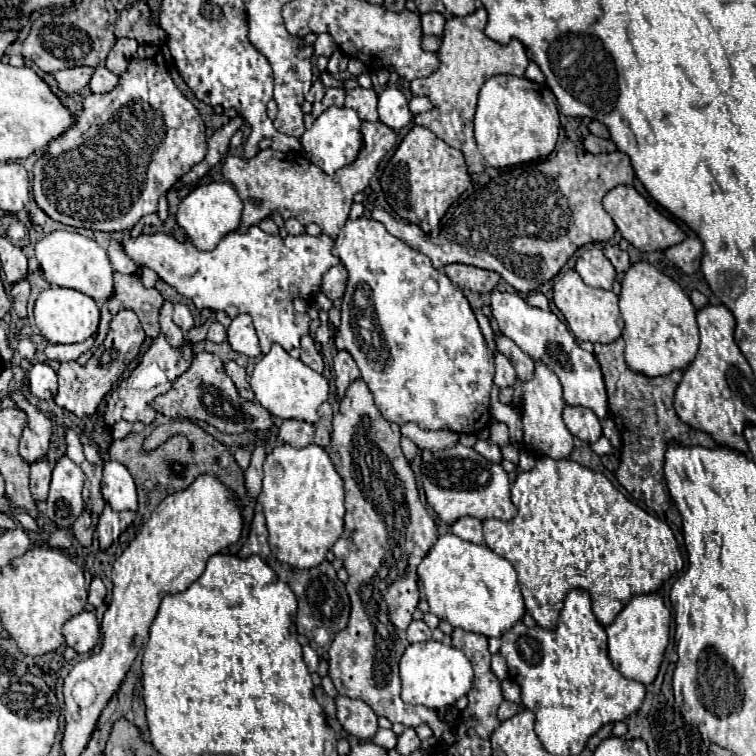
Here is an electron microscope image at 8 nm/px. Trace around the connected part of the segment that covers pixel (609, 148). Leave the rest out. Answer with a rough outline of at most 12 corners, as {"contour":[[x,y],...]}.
{"contour":[[592,134],[584,140],[584,148],[592,154],[618,150],[612,140]]}

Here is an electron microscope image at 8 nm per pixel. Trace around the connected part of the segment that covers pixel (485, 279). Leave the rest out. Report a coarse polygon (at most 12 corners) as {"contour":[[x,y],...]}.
{"contour":[[448,264],[444,272],[456,286],[492,292],[500,282],[496,272]]}

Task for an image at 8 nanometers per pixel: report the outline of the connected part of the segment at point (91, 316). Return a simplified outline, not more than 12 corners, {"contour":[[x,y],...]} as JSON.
{"contour":[[50,286],[34,306],[52,344],[96,334],[98,304],[72,288]]}

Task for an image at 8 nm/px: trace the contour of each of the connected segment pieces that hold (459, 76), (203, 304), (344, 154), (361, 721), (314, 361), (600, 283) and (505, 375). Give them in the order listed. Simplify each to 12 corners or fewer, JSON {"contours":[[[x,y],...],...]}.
{"contours":[[[484,8],[450,16],[440,68],[412,80],[438,116],[414,116],[484,172],[476,100],[498,74],[524,76],[520,40],[484,34]],[[326,234],[124,238],[198,310],[250,314],[262,354],[310,334]],[[330,106],[300,138],[322,172],[352,164],[364,148],[352,108]],[[338,696],[338,722],[348,734],[370,740],[378,716],[364,700]],[[310,336],[302,338],[300,360],[316,372],[324,360]],[[600,246],[580,252],[574,270],[588,286],[612,290],[616,270]],[[496,354],[494,384],[514,386],[516,370],[504,354]]]}

